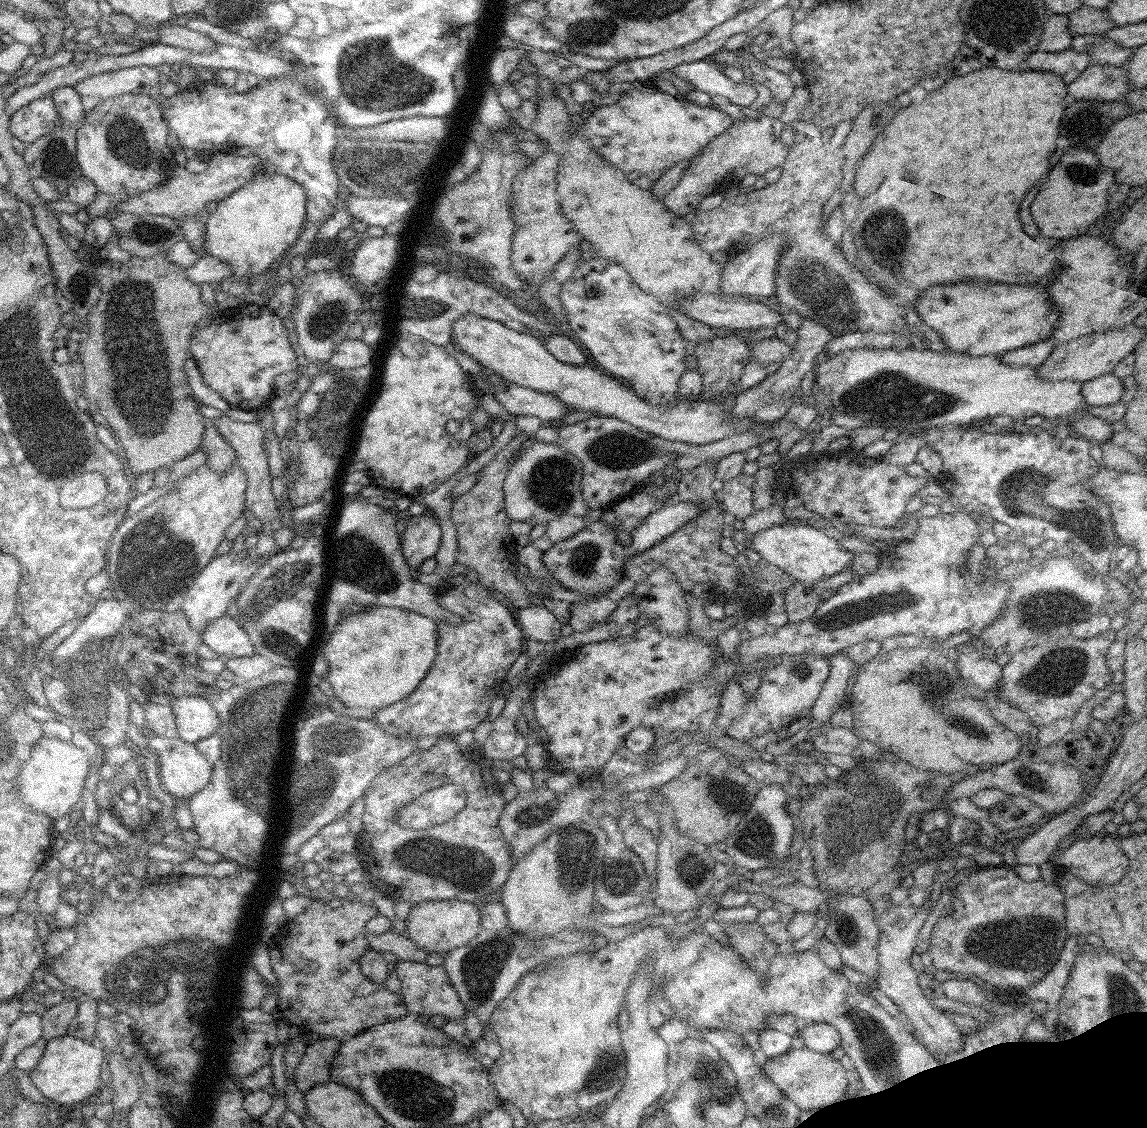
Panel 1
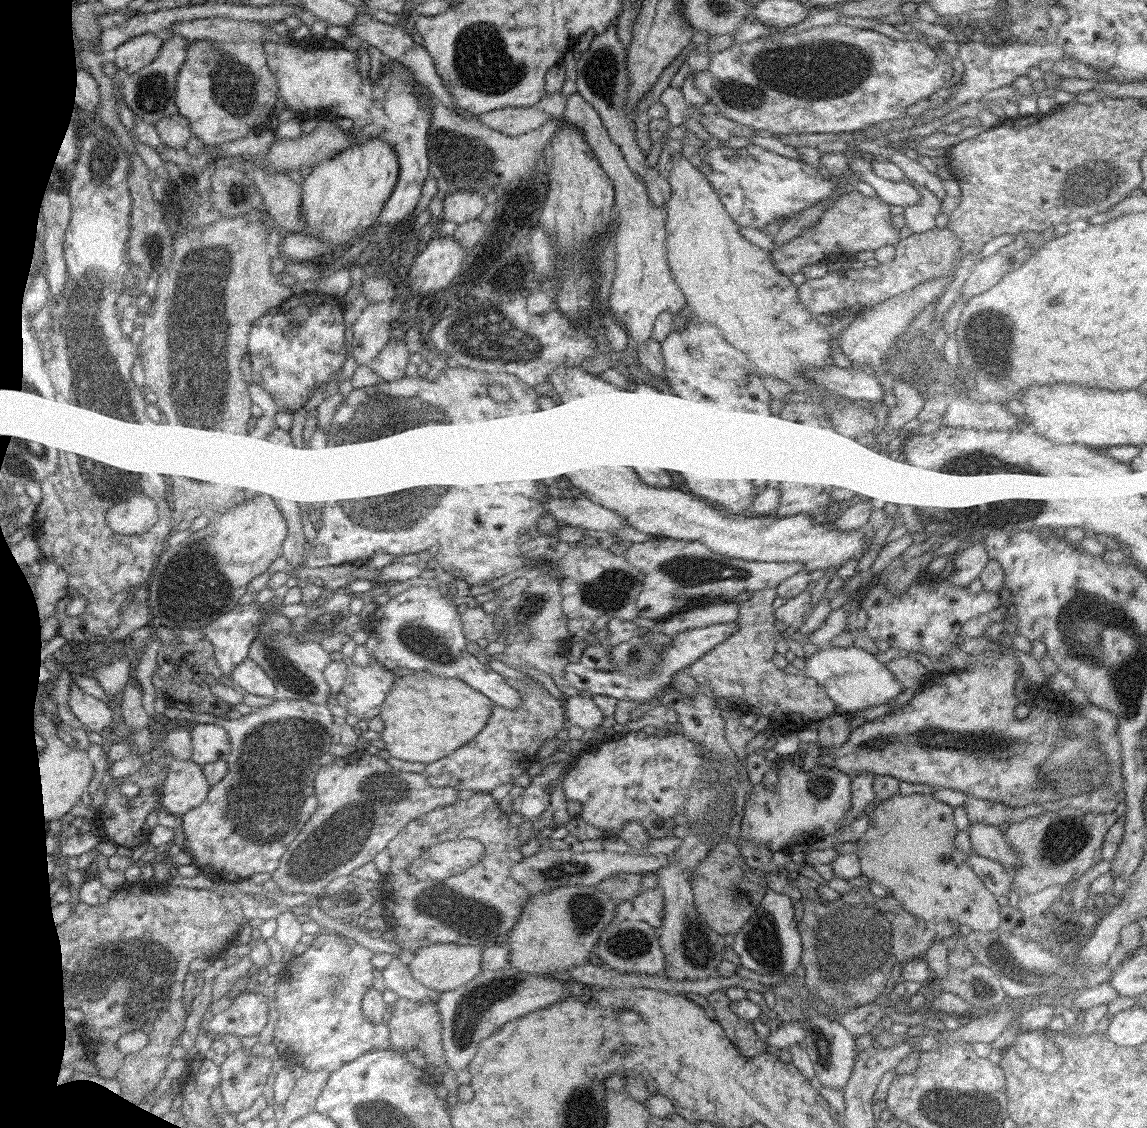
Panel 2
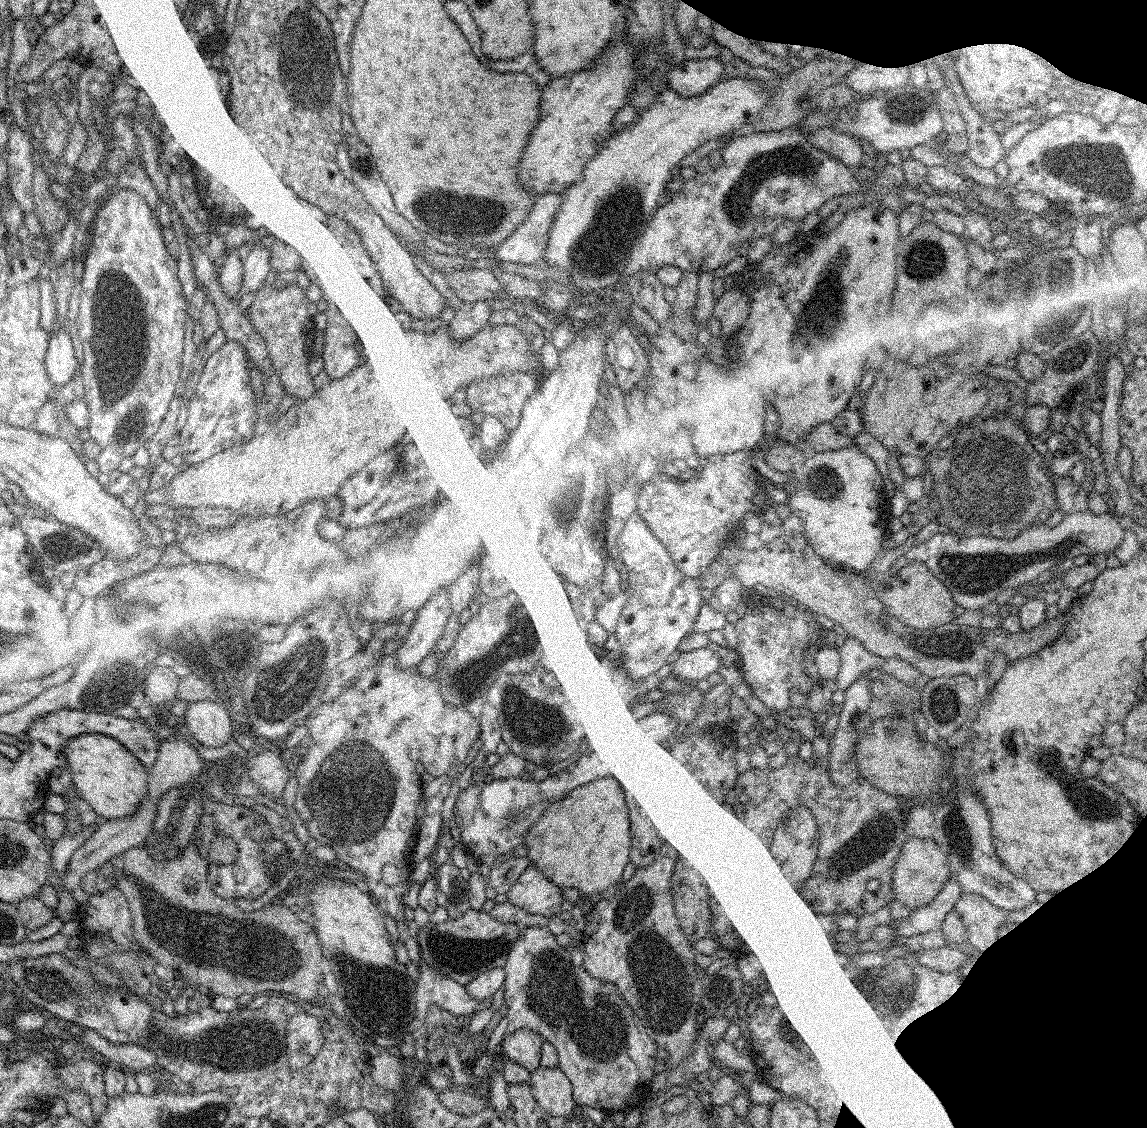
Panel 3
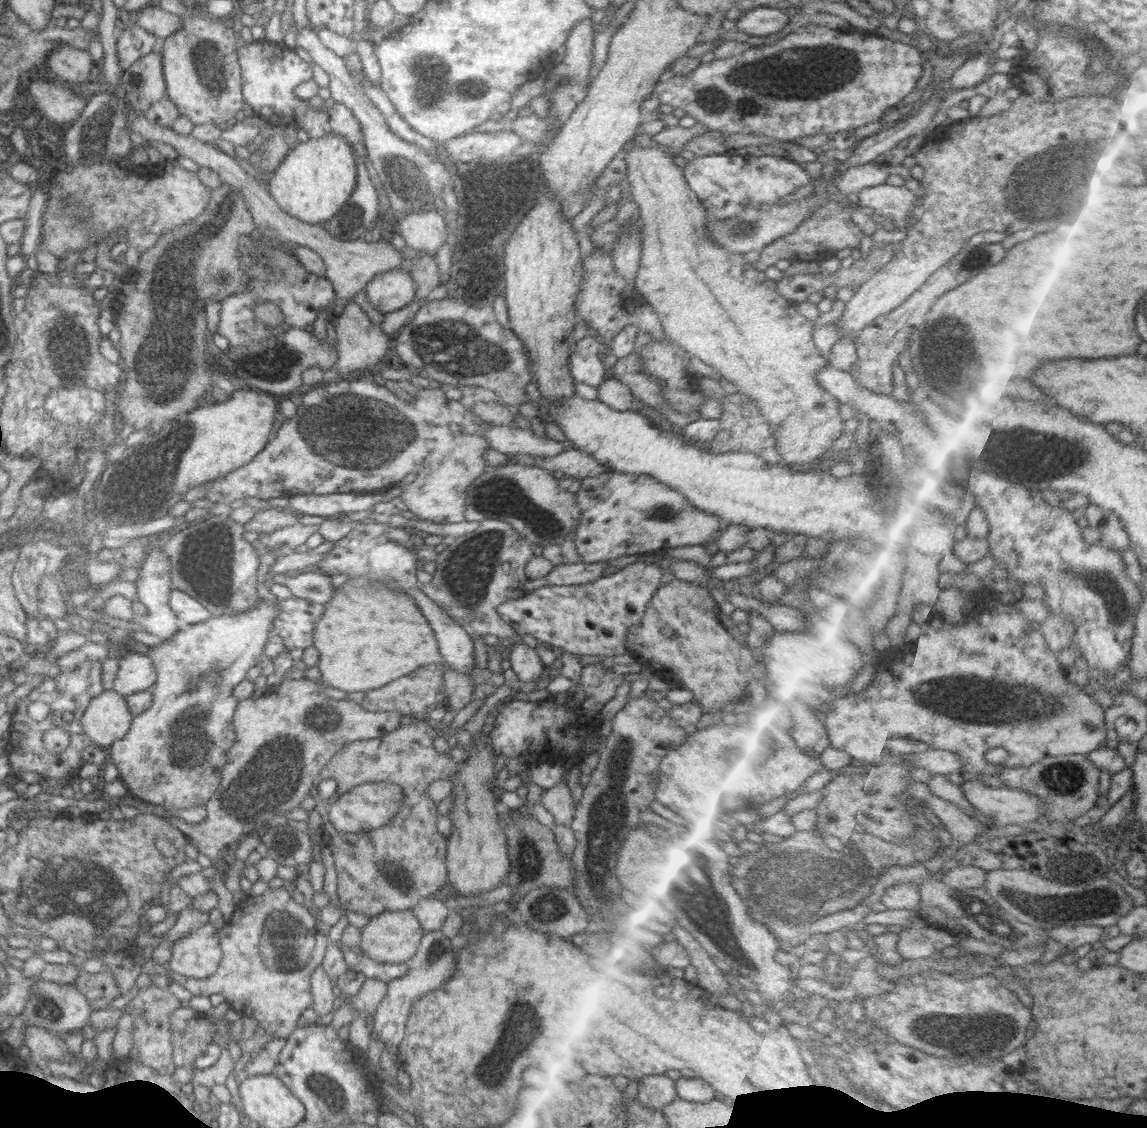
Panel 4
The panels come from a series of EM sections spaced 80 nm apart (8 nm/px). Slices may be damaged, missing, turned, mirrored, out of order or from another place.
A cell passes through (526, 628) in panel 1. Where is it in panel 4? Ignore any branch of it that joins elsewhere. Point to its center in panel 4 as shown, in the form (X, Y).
(525, 664)

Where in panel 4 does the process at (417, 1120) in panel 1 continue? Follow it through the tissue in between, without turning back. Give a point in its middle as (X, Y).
(335, 1082)

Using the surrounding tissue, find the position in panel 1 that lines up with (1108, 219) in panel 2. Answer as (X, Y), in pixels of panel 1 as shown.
(945, 86)

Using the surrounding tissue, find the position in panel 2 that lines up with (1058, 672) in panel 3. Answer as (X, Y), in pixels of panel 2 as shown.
(707, 1047)

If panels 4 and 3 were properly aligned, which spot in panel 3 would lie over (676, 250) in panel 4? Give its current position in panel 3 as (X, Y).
(264, 475)

